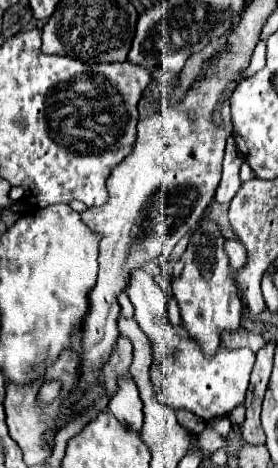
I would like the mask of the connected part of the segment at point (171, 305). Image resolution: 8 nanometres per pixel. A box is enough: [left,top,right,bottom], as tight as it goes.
[168,296,181,328]

